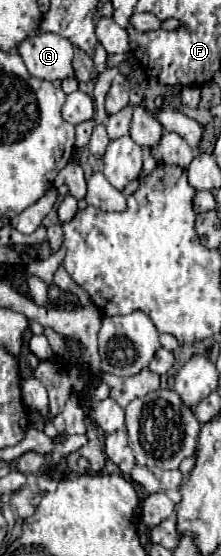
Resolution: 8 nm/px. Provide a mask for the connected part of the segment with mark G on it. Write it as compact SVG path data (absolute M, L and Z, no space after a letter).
M41 32L39 36L25 40L19 46L19 54L29 74L41 80L53 82L75 76L75 70L71 66L73 44L57 34Z

